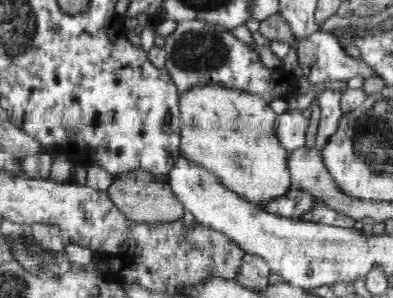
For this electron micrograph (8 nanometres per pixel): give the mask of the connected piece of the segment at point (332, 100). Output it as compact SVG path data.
M325 89L319 95L319 108L321 108L319 127L316 133L317 151L329 143L329 137L337 133L339 121L344 116L340 107L340 92L333 89Z

